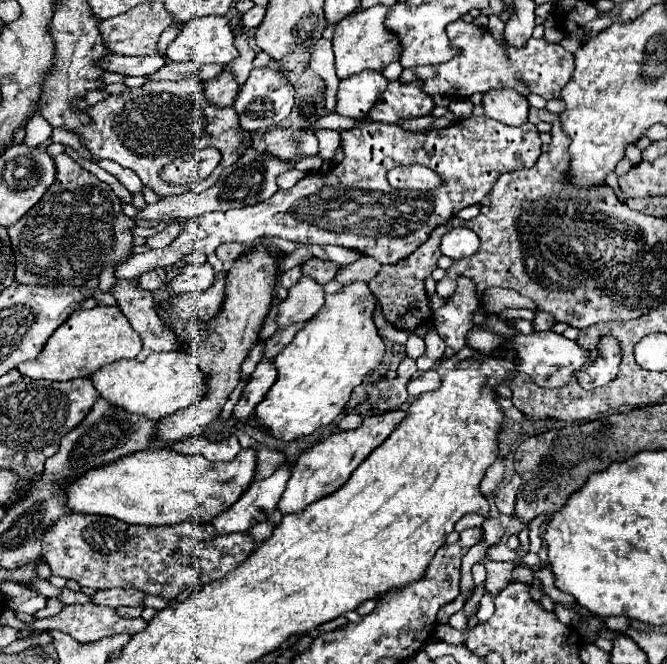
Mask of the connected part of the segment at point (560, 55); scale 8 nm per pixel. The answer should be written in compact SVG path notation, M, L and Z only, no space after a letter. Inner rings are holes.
M463 19L449 23L447 35L451 39L451 45L459 49L459 55L447 63L405 69L399 77L401 83L411 83L415 79L421 79L425 81L423 89L429 95L447 95L447 97L471 97L473 93L487 93L497 87L515 89L527 95L529 89L549 101L559 97L561 87L573 75L573 55L567 53L561 45L547 43L545 39L529 39L527 45L520 49L508 46L505 53L487 29L481 29L475 23L467 23ZM517 79L523 79L523 83Z

